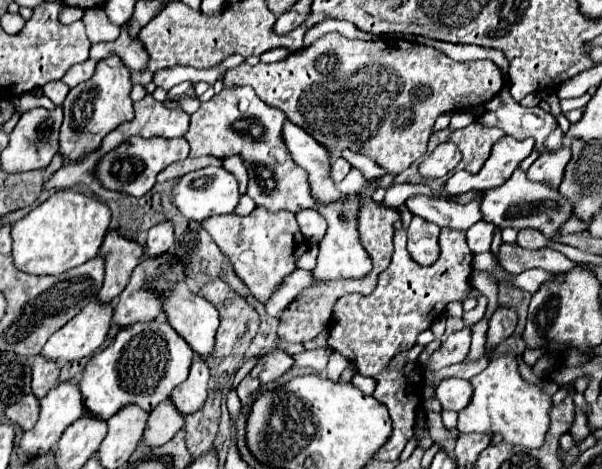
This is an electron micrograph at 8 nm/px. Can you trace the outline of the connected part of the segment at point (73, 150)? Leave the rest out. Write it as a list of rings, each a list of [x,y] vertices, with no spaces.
[[[117,56],[101,60],[91,80],[69,90],[63,102],[65,118],[59,134],[59,154],[63,156],[65,162],[79,162],[87,154],[99,150],[103,138],[109,132],[113,132],[115,128],[133,118],[133,102],[129,98],[129,92],[131,92],[129,68]]]

